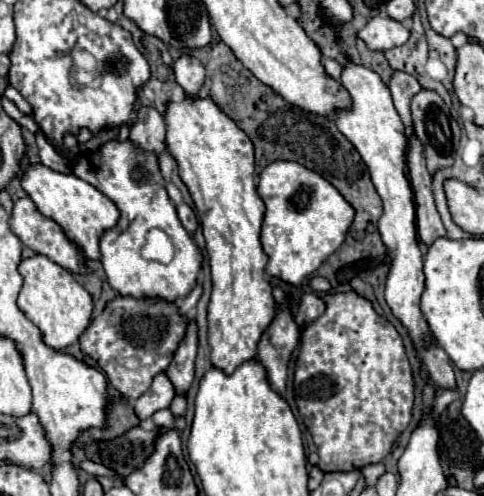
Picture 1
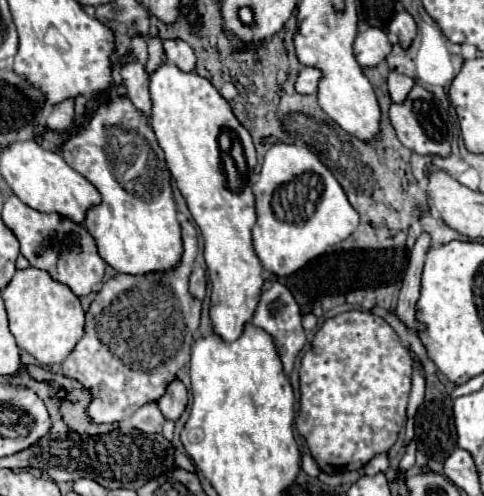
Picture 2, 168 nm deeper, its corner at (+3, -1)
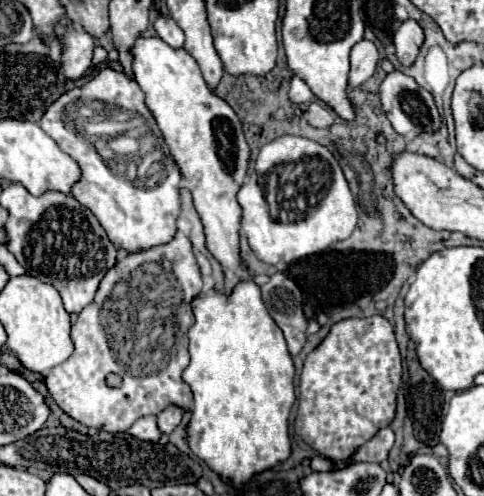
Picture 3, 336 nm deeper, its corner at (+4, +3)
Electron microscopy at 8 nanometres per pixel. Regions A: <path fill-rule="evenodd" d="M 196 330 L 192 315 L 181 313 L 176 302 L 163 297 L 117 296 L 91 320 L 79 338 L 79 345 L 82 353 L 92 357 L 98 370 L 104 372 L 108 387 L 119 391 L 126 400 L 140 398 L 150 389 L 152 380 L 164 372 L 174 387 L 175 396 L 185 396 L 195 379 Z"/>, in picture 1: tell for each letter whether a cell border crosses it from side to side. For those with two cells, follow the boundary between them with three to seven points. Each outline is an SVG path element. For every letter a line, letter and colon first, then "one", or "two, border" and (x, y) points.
A: two, border (192, 317), (185, 328), (185, 333), (178, 343), (166, 371)

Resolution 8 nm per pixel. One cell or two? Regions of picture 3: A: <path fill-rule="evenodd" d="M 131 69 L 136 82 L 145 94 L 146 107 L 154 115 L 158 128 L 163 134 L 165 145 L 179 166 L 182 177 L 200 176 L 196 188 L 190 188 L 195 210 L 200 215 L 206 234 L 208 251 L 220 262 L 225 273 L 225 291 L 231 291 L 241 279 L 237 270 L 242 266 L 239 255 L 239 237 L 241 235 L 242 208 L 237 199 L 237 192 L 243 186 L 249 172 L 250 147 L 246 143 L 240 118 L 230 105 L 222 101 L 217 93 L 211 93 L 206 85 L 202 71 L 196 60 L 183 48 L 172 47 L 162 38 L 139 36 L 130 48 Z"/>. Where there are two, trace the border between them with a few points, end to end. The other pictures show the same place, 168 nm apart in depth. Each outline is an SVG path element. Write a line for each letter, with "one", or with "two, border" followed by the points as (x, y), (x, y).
A: one

